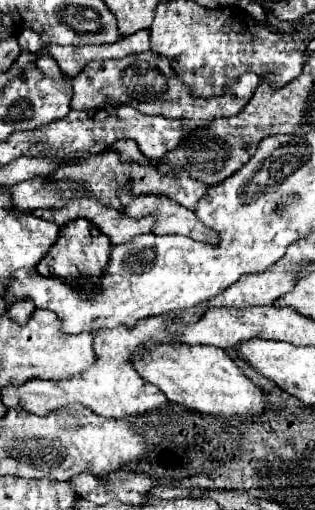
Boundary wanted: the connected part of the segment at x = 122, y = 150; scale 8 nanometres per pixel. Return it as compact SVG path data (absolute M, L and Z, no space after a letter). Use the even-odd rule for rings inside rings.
M131 138L117 140L117 142L111 146L111 150L113 150L113 152L117 152L117 154L119 154L119 158L121 158L123 162L133 160L133 162L143 164L143 166L145 166L145 164L151 164L151 160L149 160L149 158L145 158L145 156L139 152L139 148L137 148L135 140L131 140Z

